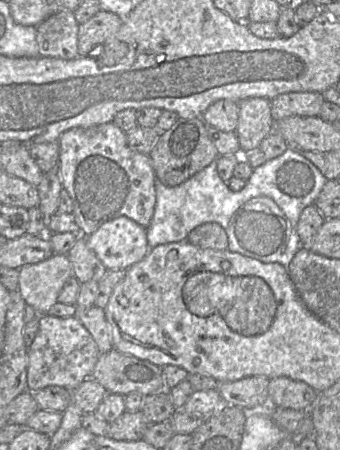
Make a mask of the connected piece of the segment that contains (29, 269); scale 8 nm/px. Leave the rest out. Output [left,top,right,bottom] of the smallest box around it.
[18,254,72,314]

